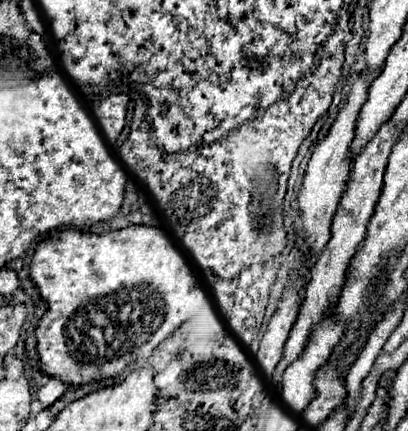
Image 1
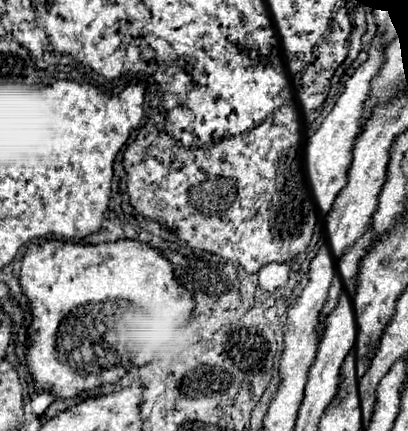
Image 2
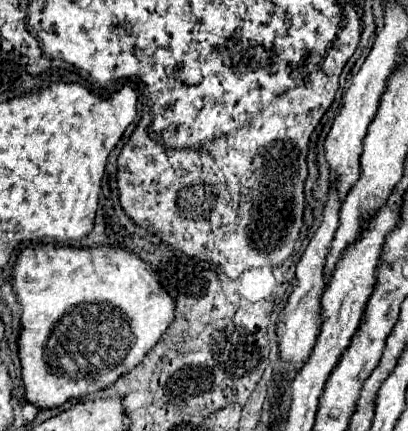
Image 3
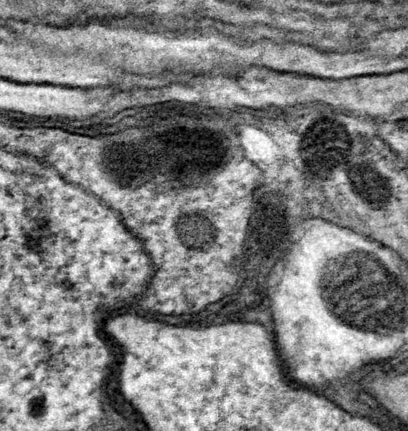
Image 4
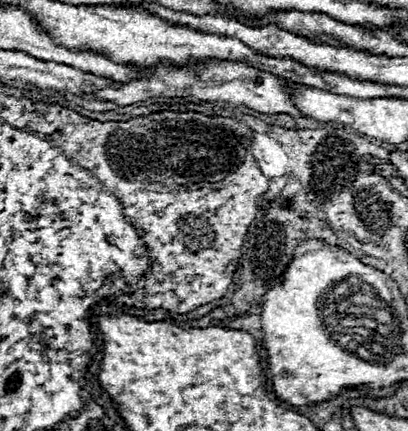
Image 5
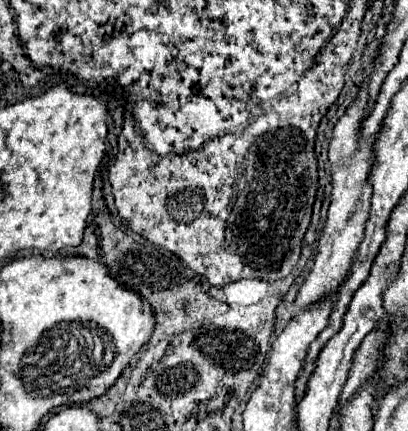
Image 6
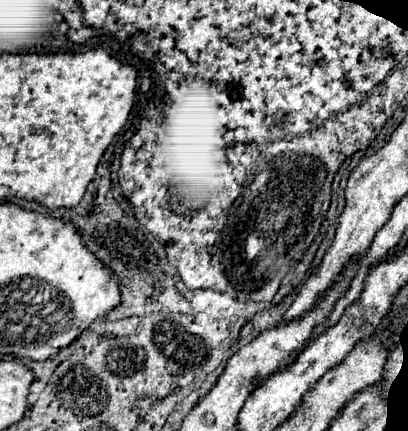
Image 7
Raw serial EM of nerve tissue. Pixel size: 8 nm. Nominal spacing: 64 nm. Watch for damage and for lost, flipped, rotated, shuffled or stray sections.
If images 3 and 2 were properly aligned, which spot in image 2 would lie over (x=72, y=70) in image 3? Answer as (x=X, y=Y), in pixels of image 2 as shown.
(x=78, y=69)

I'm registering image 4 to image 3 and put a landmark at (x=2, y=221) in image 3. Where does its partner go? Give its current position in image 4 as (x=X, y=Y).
(x=270, y=406)

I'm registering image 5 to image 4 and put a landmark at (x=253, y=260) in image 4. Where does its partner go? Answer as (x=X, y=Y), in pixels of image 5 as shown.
(x=247, y=266)

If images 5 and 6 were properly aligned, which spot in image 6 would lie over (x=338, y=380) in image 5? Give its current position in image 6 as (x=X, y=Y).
(x=19, y=319)

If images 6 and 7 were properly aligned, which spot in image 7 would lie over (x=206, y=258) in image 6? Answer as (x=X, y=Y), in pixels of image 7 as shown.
(x=193, y=257)

